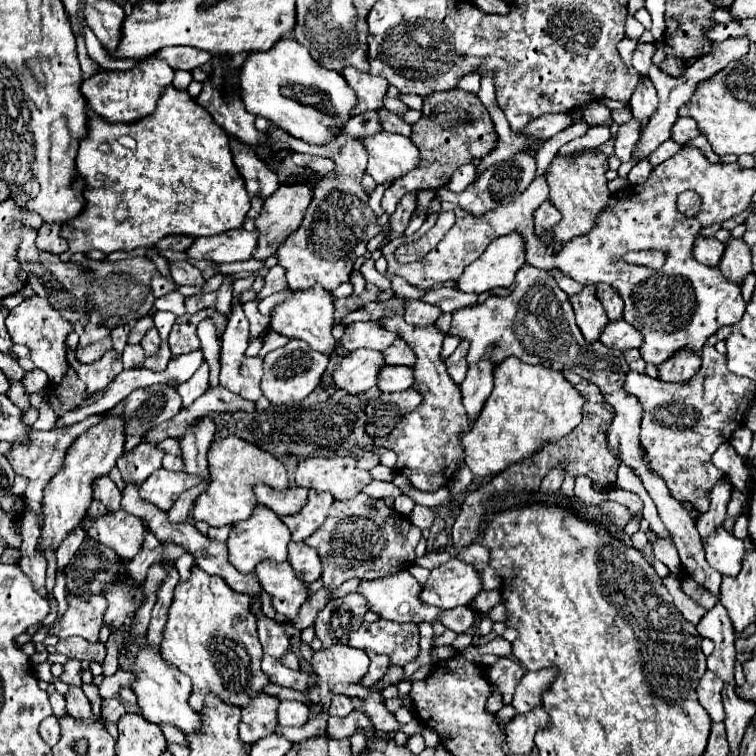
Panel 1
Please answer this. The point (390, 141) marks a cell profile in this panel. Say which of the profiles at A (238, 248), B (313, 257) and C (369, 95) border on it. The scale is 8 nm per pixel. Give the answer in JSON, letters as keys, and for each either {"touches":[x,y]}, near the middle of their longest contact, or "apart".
{"A":"apart","B":{"touches":[366,148]},"C":"apart"}

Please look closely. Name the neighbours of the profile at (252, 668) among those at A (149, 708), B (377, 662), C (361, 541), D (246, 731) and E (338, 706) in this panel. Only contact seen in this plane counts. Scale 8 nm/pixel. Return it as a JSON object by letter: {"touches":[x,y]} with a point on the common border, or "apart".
{"A":{"touches":[186,675]},"B":"apart","C":"apart","D":{"touches":[252,700]},"E":"apart"}

